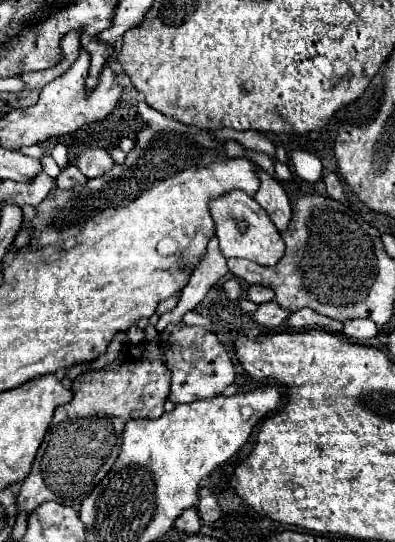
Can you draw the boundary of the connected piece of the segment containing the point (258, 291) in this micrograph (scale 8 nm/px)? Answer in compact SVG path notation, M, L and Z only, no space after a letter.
M250 286L250 288L246 290L246 298L252 300L254 304L262 304L262 302L272 300L274 294L272 294L270 288L264 288L264 286Z

